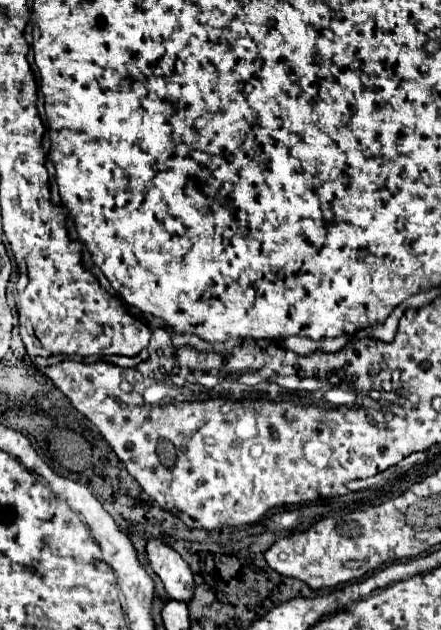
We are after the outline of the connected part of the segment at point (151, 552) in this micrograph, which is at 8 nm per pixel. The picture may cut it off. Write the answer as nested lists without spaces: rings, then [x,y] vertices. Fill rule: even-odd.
[[[158,539],[148,541],[146,545],[148,561],[154,573],[162,579],[166,593],[176,601],[190,601],[194,595],[194,575],[188,563],[168,545]]]

